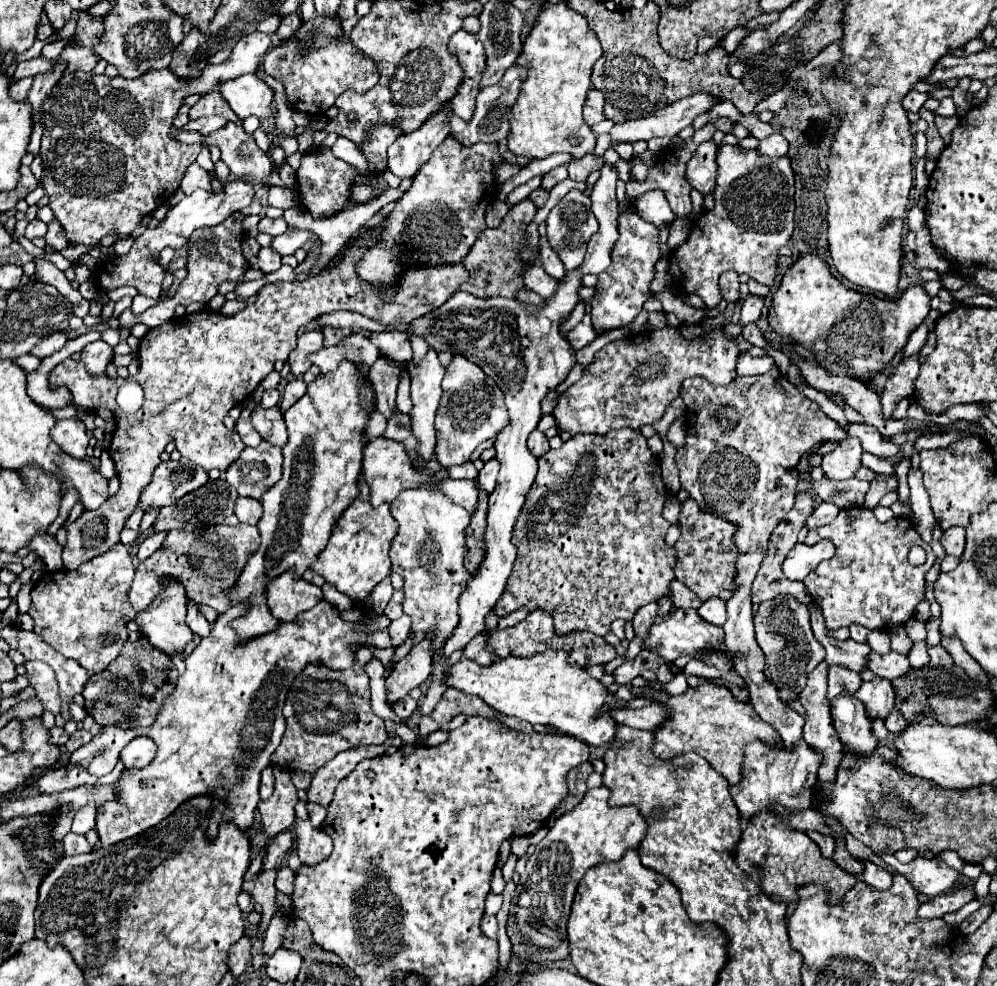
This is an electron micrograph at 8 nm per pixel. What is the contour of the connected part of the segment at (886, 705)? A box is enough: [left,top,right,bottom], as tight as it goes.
[856,677,894,721]

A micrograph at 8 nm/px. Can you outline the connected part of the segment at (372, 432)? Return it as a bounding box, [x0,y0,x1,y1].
[364,411,386,439]

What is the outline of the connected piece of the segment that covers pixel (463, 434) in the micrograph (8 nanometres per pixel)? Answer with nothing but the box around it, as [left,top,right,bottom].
[436,355,508,467]

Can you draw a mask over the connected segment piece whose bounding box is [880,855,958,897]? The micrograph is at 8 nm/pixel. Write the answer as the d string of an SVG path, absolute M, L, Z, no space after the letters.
M880 855L880 857L898 875L906 877L916 893L936 897L952 891L952 887L956 887L958 883L958 873L952 867L948 867L944 861L940 861L940 857L932 857L932 859L918 857L908 865L900 863L894 855Z

